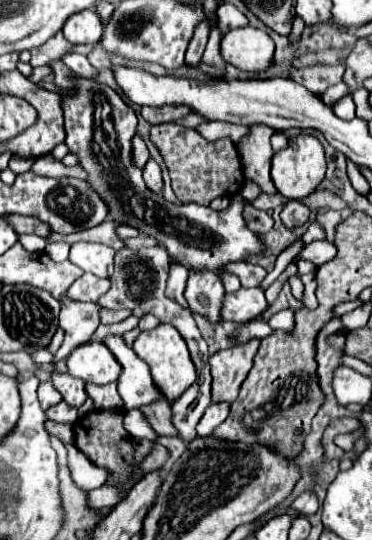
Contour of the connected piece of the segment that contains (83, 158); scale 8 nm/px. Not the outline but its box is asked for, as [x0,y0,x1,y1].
[61,78,265,272]

